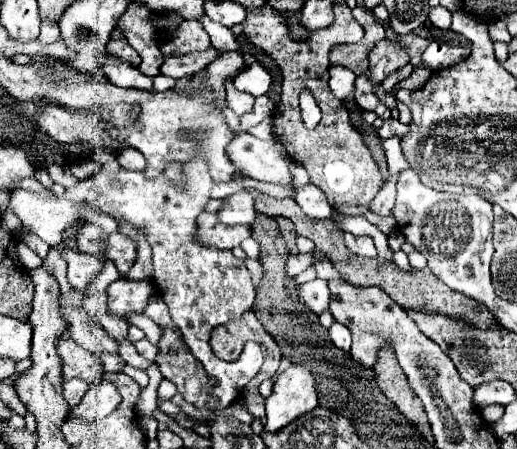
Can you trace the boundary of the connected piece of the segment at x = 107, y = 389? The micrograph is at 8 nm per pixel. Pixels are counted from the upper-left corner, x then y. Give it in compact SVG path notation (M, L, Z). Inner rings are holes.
M92 382L86 396L82 398L82 402L78 406L70 408L70 416L76 420L90 422L90 420L108 416L110 412L116 410L118 404L120 404L120 394L114 384Z

